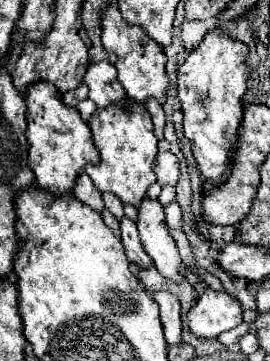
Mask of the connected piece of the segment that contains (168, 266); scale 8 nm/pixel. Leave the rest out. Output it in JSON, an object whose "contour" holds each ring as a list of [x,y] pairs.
{"contour":[[[144,198],[140,204],[140,218],[138,218],[138,232],[144,250],[152,258],[154,266],[164,278],[170,278],[172,282],[180,284],[184,282],[184,276],[180,272],[182,258],[178,254],[176,242],[168,232],[164,208],[158,200]]]}

